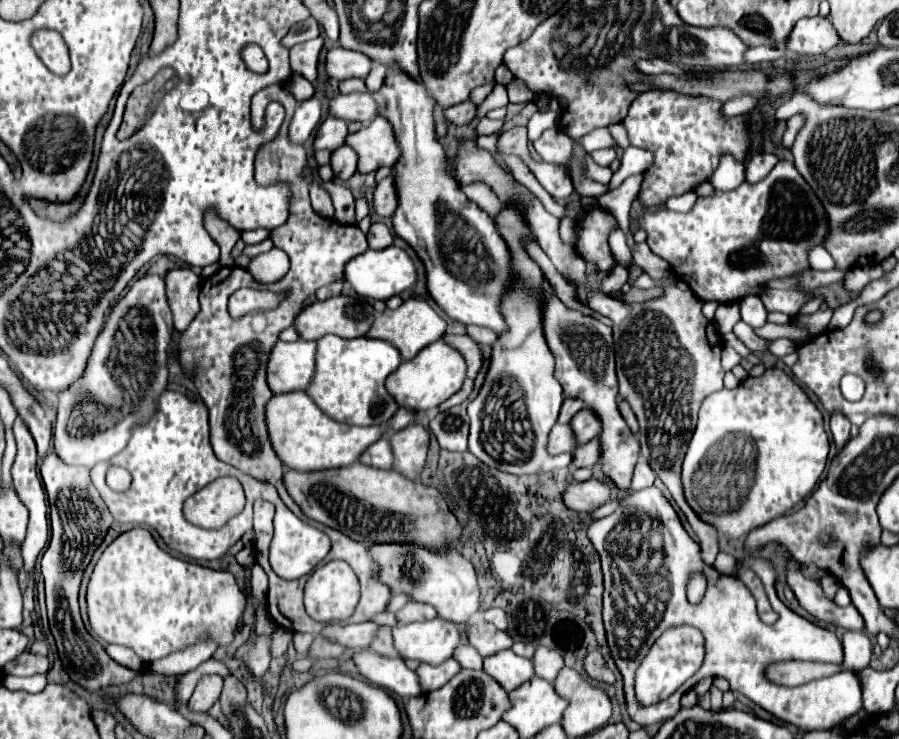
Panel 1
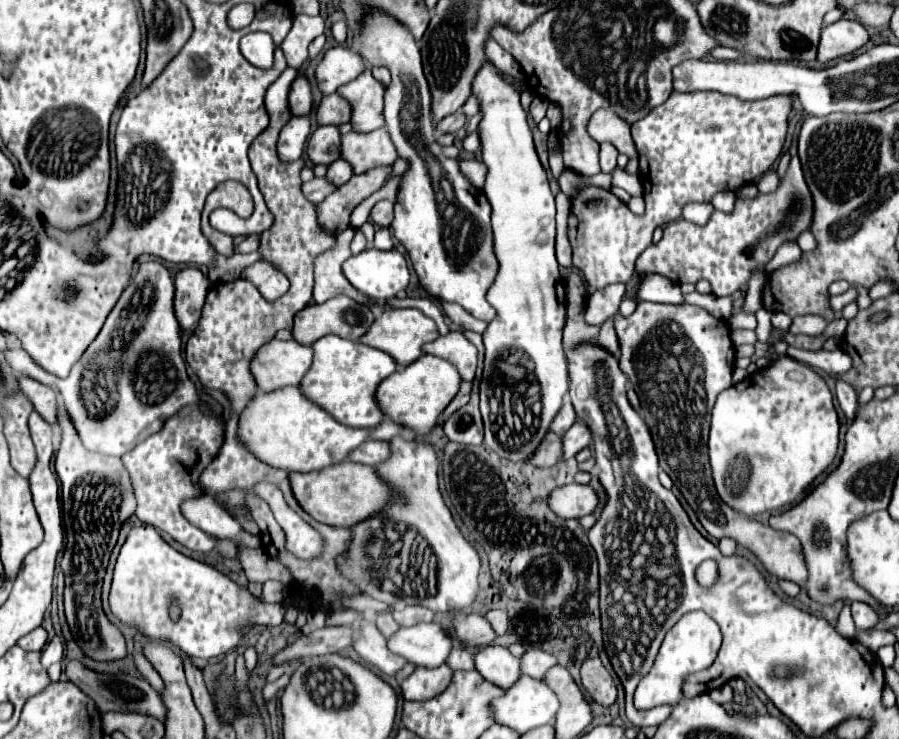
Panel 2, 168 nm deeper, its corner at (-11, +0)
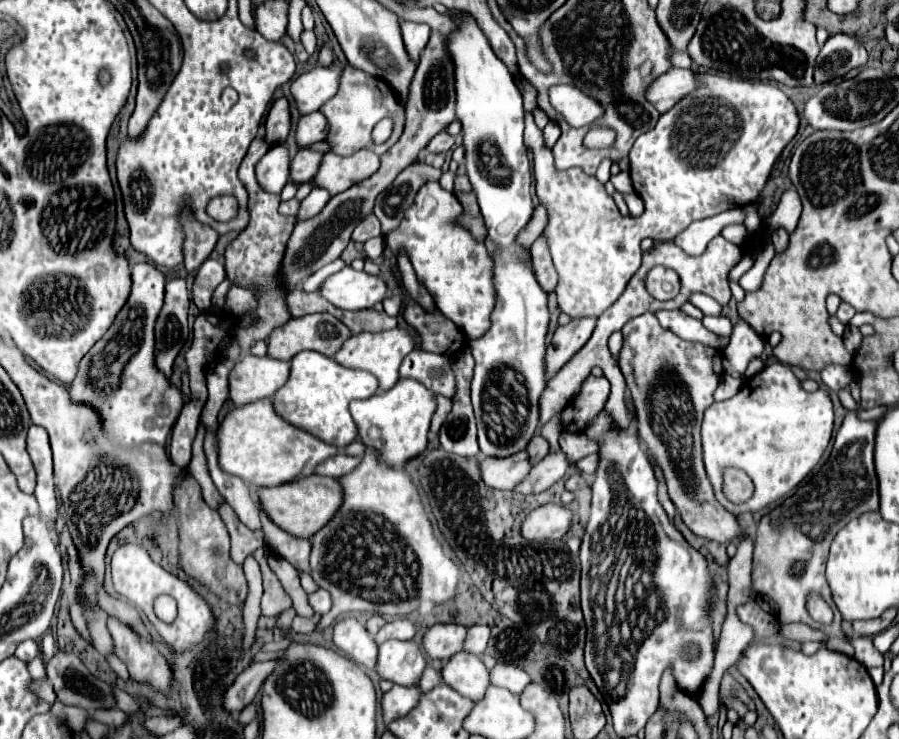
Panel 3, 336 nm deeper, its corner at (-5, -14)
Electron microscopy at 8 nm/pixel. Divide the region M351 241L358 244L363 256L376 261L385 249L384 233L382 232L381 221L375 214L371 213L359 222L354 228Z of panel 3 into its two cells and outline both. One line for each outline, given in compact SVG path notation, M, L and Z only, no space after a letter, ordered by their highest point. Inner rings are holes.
M371 213L363 218L362 222L359 222L358 226L354 228L351 241L358 244L358 246L365 245L367 240L378 238L384 235L382 232L381 221L377 219L375 214Z
M384 235L378 238L367 240L365 245L360 246L363 256L369 257L371 260L376 261L385 249Z

